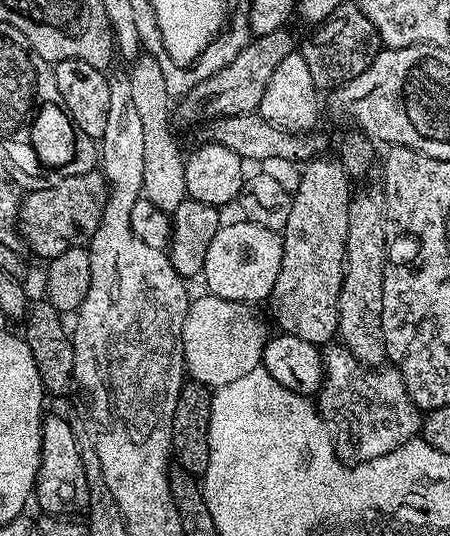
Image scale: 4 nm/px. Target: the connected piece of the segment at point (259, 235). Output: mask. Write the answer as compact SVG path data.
M246 219L226 222L216 231L204 262L202 280L205 279L208 294L221 299L245 304L268 300L275 285L275 277L282 267L282 245L284 238L273 230Z

